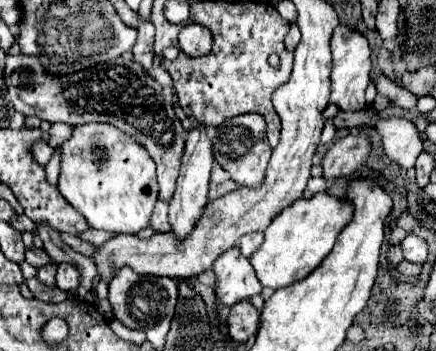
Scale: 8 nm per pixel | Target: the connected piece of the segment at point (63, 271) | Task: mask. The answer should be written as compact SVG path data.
M60 263L57 266L57 273L55 278L55 286L59 288L59 290L71 290L71 288L75 288L79 284L79 272L77 272L77 268L73 268L71 264Z

